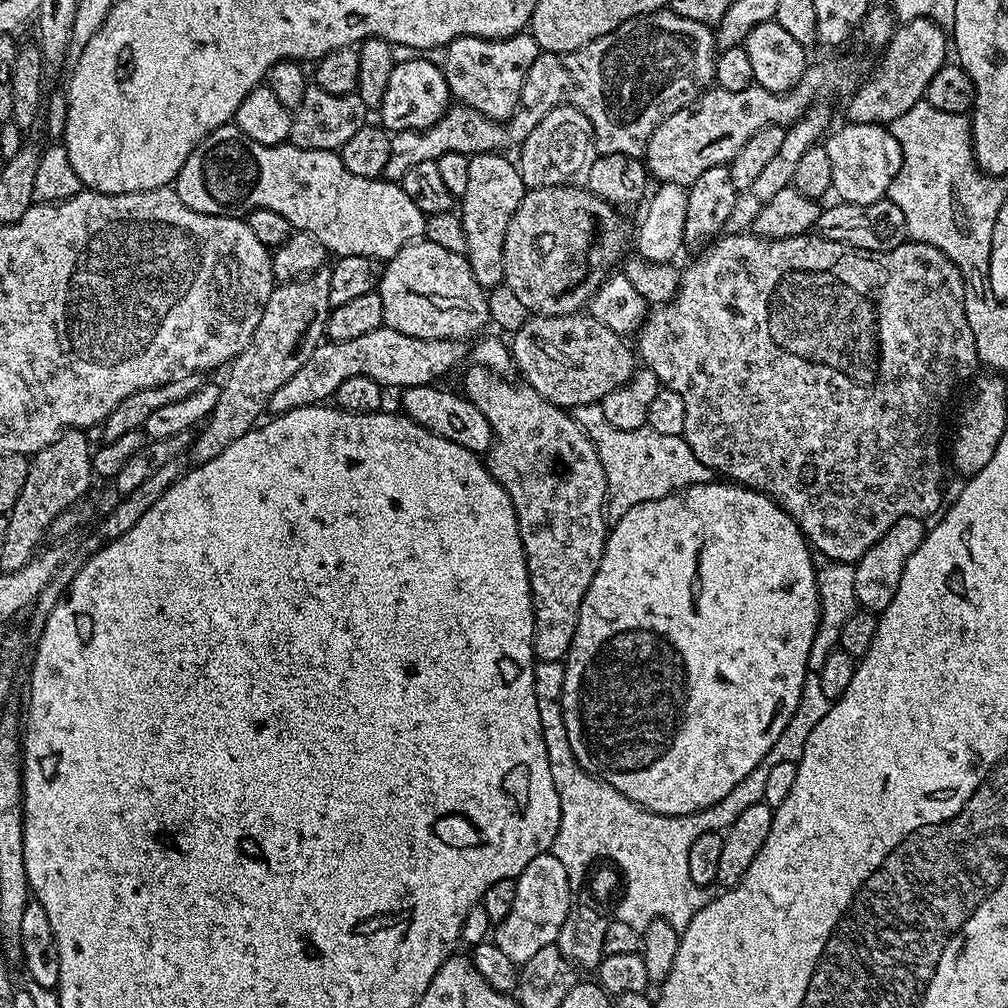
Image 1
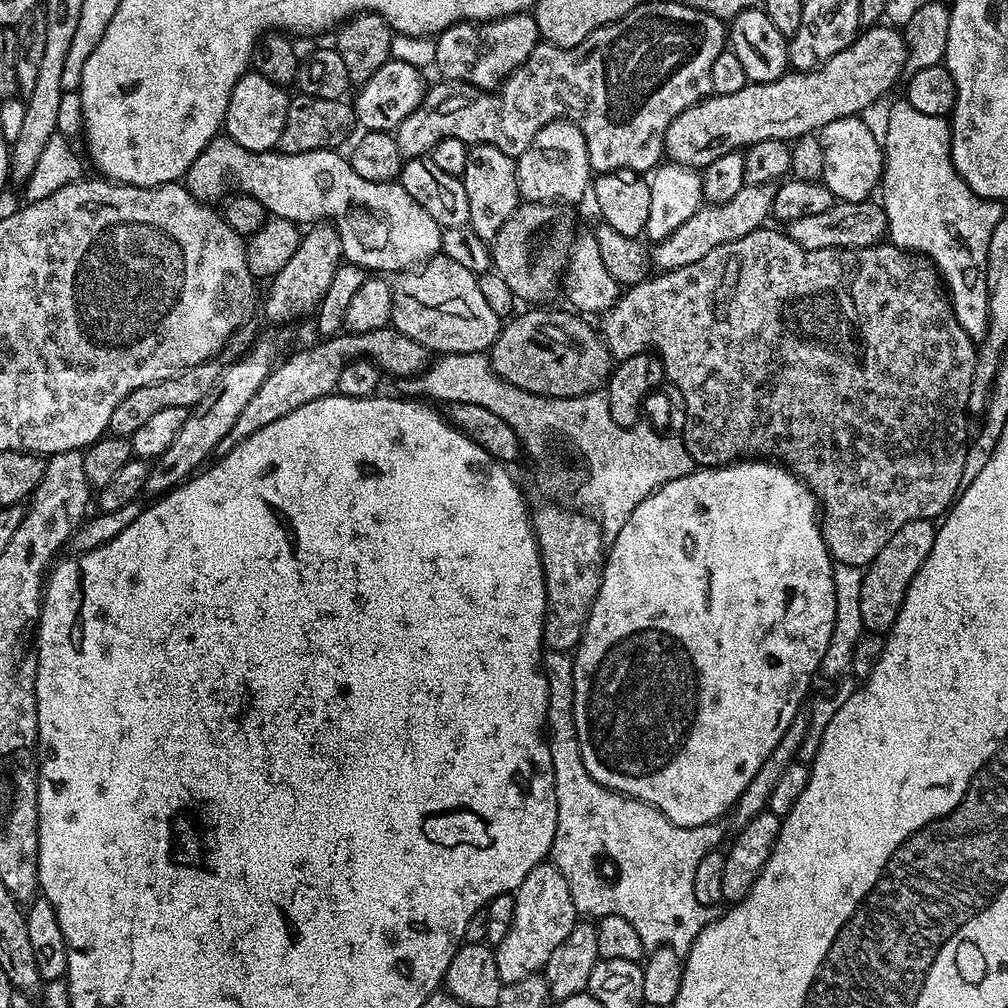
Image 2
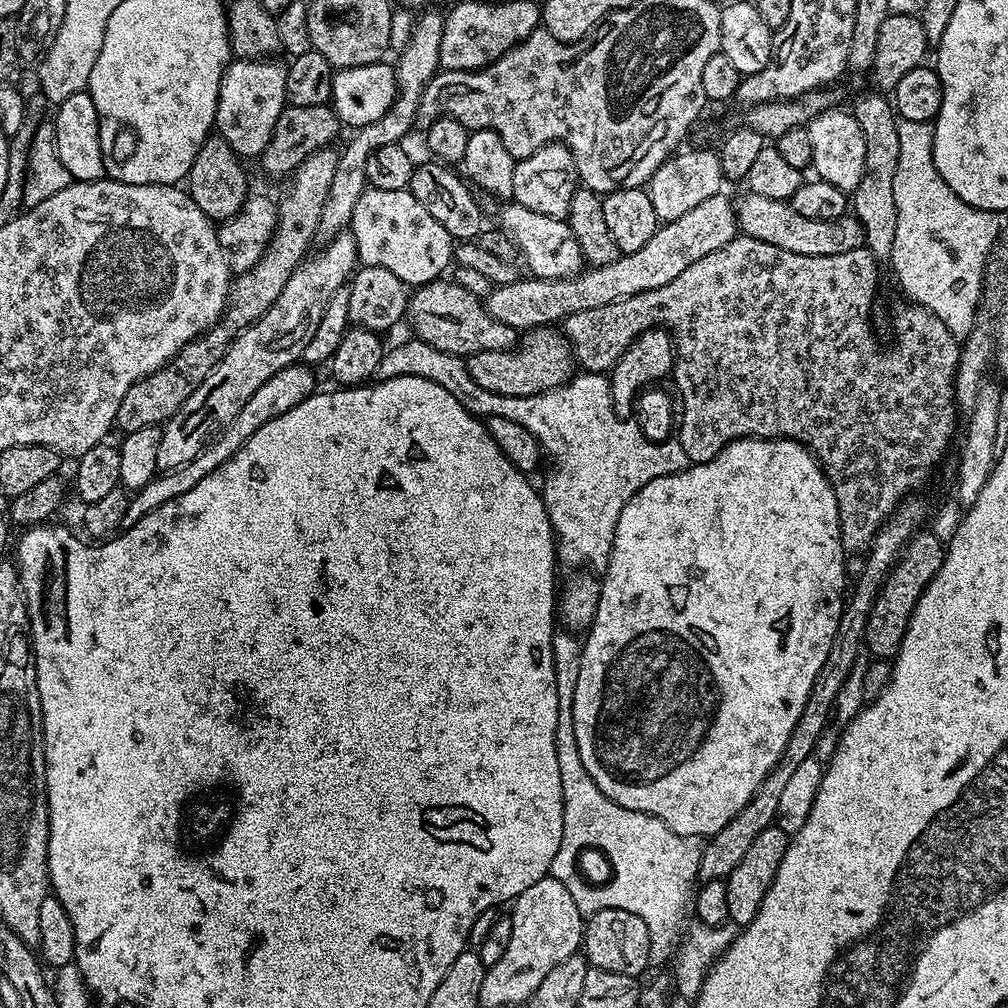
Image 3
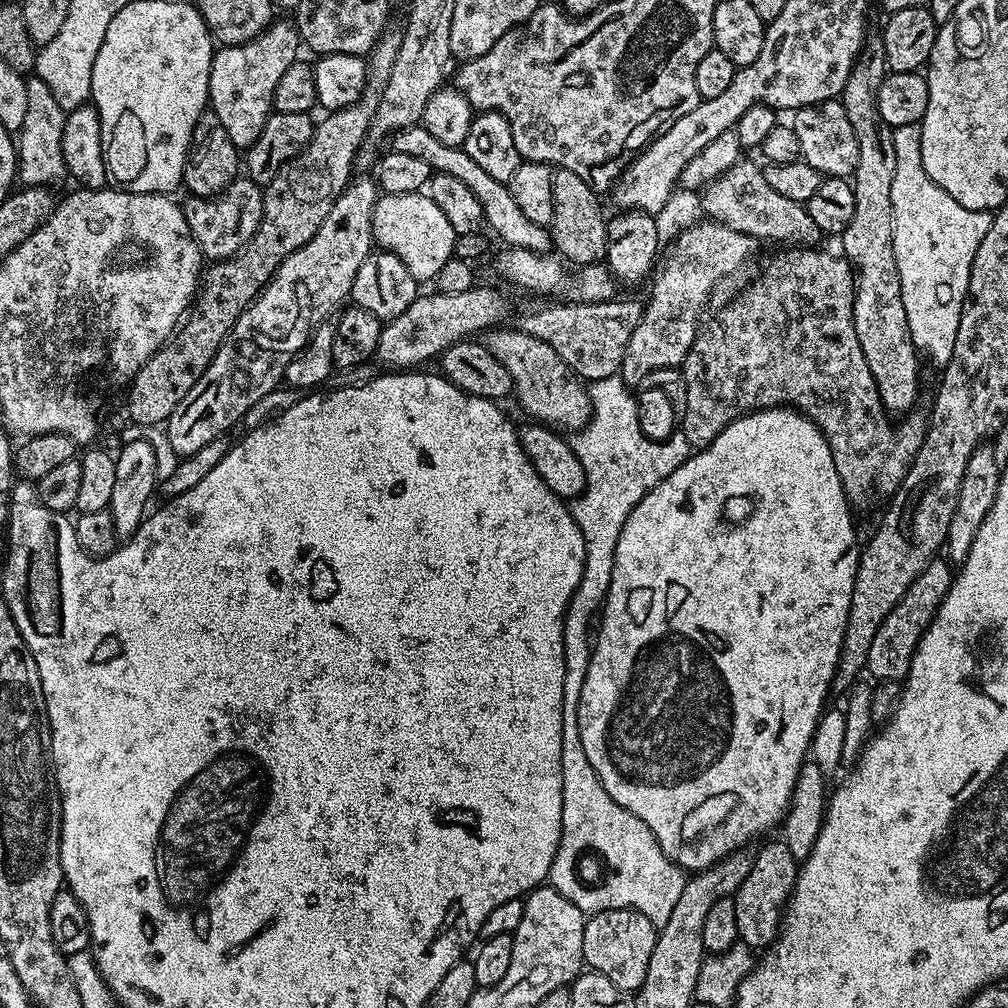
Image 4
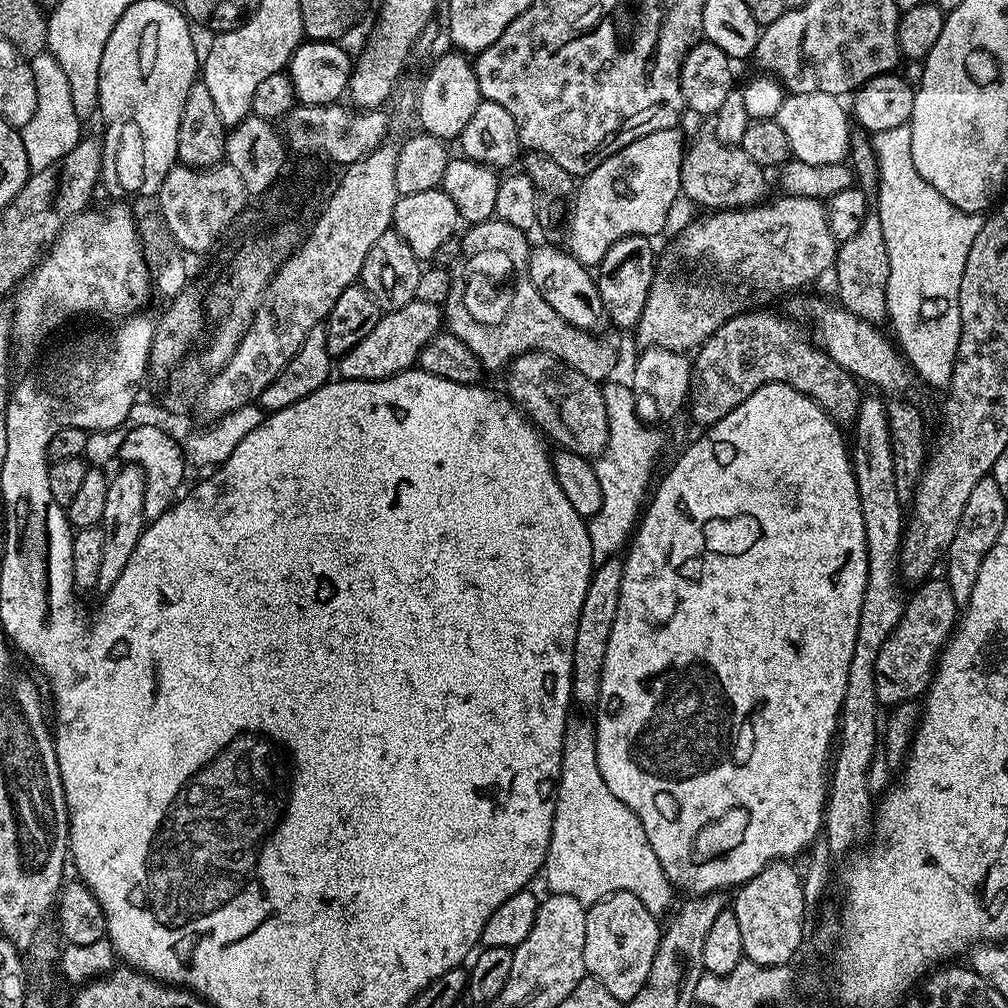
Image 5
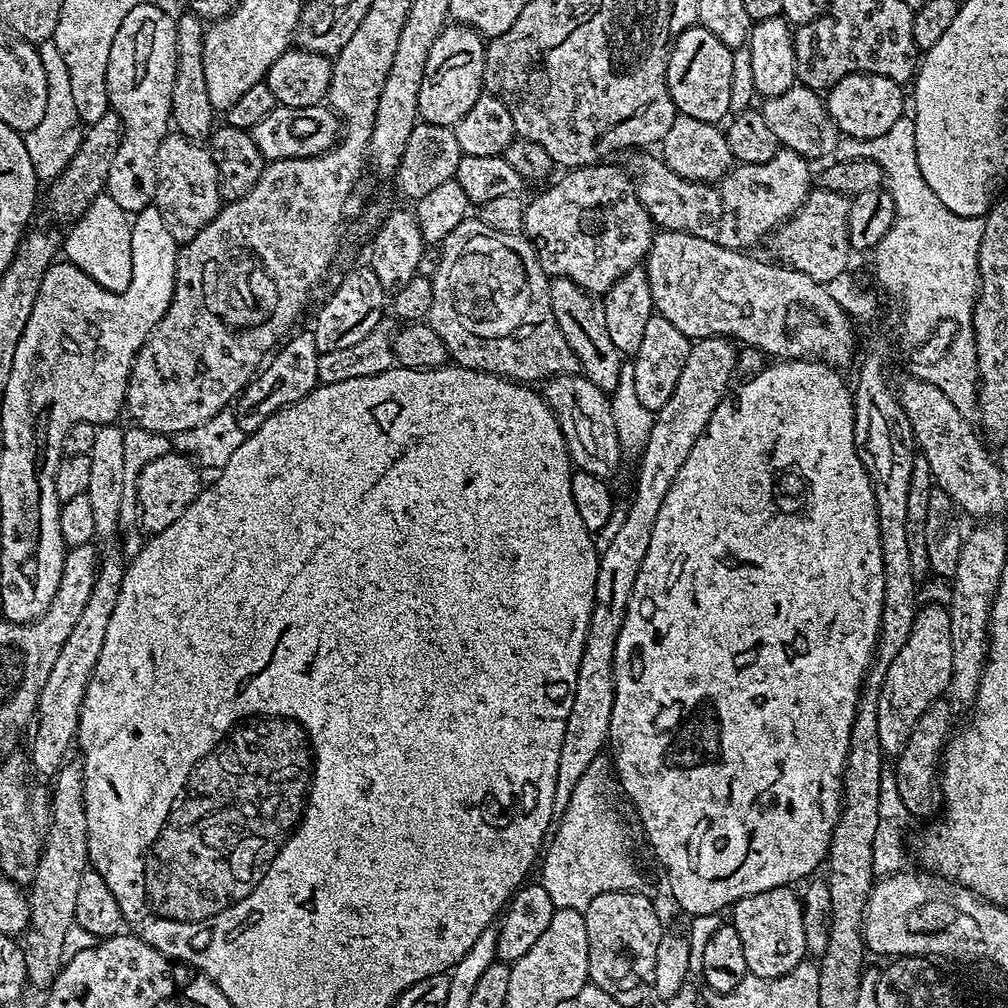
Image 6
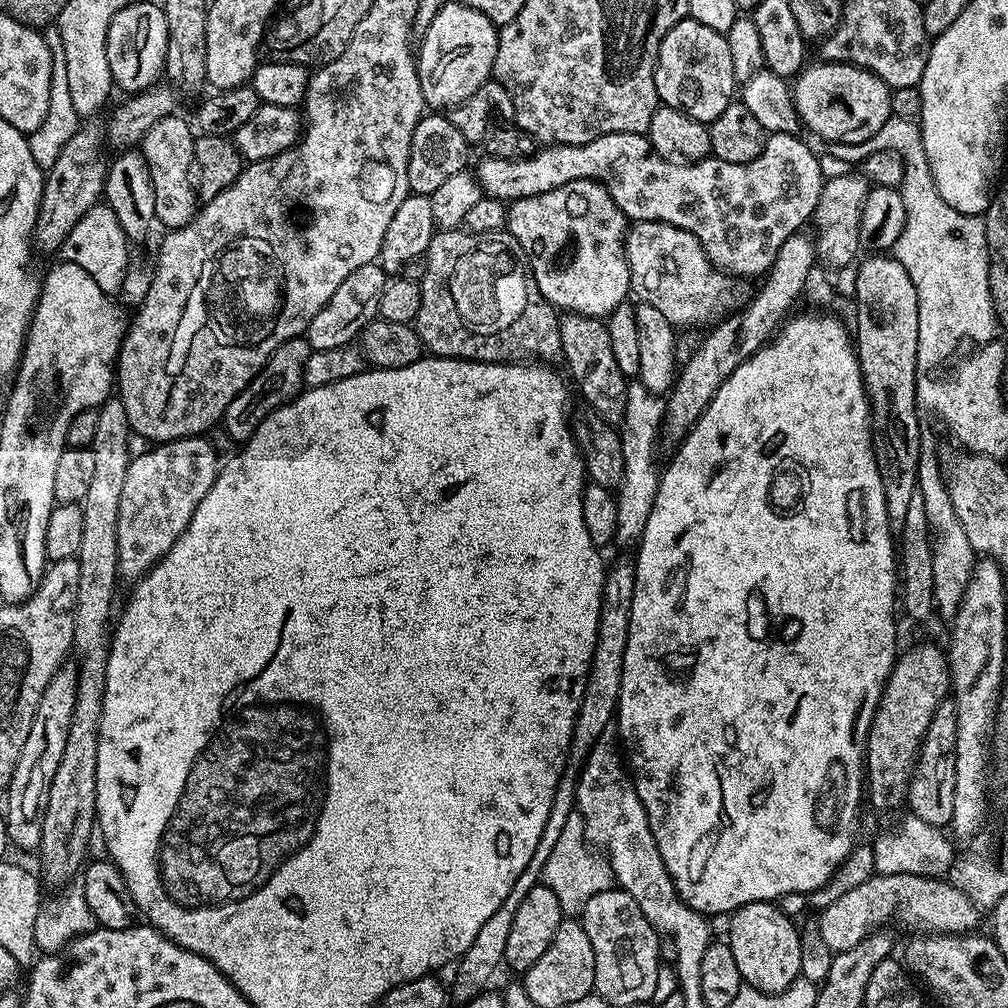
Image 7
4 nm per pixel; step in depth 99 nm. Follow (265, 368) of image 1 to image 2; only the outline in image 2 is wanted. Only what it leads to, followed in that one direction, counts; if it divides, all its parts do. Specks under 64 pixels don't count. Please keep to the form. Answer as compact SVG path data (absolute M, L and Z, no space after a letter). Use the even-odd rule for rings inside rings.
M321 222L317 225L309 227L300 239L298 250L294 252L289 262L286 262L286 266L278 272L274 277L271 277L269 281L268 294L266 300L262 302L262 308L264 304L264 314L268 321L274 324L286 324L294 320L300 319L302 316L308 314L311 315L319 305L321 298L326 294L326 289L330 286L331 279L334 278L334 273L343 261L343 248L341 246L341 238L339 229L328 222Z

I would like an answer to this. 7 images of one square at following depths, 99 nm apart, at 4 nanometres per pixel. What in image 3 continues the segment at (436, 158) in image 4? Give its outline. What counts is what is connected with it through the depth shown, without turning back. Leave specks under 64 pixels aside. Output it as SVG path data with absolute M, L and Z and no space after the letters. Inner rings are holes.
M504 202L500 208L499 227L507 232L517 253L524 255L528 268L537 280L561 280L567 276L575 276L585 267L584 255L580 253L578 238L574 238L574 230L570 230L567 219L550 218L546 214L534 214L534 210L526 210L526 206L515 202Z

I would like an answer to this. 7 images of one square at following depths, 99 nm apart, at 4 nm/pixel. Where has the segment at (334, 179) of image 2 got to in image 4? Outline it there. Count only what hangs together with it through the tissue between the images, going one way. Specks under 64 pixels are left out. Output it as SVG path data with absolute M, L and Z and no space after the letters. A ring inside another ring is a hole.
M423 191L381 195L372 211L372 238L383 251L393 252L398 258L402 258L402 262L406 262L406 270L410 270L417 282L435 281L438 270L442 270L442 266L446 266L446 262L453 259L458 248L454 226L450 226L446 214L442 214L442 209Z

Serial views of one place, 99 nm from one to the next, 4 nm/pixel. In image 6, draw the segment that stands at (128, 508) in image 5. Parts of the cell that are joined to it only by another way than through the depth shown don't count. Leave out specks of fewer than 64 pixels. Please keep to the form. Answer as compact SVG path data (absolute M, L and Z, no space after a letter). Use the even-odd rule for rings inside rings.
M108 552L105 556L103 553L96 569L94 590L90 590L90 599L86 602L86 610L82 610L78 626L70 630L70 638L66 638L62 650L58 650L58 659L50 669L50 678L46 678L46 686L42 686L34 723L30 728L32 741L28 744L28 752L32 755L31 767L36 767L48 778L56 776L68 756L68 747L73 747L84 691L96 668L98 654L102 654L102 642L106 642L106 626L110 626L110 614L114 614L114 606L122 590L125 567L125 557L120 557L116 552Z

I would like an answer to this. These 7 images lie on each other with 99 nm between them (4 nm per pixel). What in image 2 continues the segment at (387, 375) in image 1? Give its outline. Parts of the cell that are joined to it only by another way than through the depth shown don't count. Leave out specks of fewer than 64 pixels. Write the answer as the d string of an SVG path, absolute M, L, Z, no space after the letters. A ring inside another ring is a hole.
M391 326L369 332L337 334L319 342L321 344L312 344L309 348L294 353L293 356L285 355L277 363L266 378L266 382L262 382L262 386L254 390L254 398L246 402L242 414L238 414L238 422L234 422L230 434L226 434L222 442L218 442L217 453L229 452L234 446L250 438L250 434L258 434L262 426L270 426L270 422L278 422L278 418L290 414L290 410L298 410L298 406L306 406L306 402L314 402L323 396L333 395L336 391L338 374L342 372L346 362L355 360L357 356L365 356L367 360L372 360L380 367L381 373L388 375L389 372L390 375L396 376L395 378L415 377L430 360L427 348L414 342L414 338L406 338Z

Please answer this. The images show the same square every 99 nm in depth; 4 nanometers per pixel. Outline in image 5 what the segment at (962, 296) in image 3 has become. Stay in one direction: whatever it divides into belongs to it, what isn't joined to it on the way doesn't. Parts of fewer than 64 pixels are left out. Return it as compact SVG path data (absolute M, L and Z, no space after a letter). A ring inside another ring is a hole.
M907 123L902 126L894 126L890 130L882 130L872 136L872 149L878 158L878 170L880 171L878 185L880 197L877 200L875 197L874 212L882 222L882 230L886 238L886 254L890 254L890 282L886 286L886 306L888 307L888 320L890 325L892 324L893 330L896 331L896 336L894 335L895 343L898 345L904 359L908 361L913 373L919 379L921 376L930 387L944 390L947 389L948 383L952 381L952 367L958 354L960 331L962 330L960 303L958 302L958 294L962 286L962 270L966 270L966 254L970 254L970 246L974 246L974 238L978 238L978 230L982 230L985 217L979 212L964 212L958 206L946 202L946 198L942 198L942 194L938 190L934 190L934 186L930 186L930 182L926 182L926 178L922 178L922 174L918 174L918 170L914 166L914 154L910 154L911 133L911 123Z

